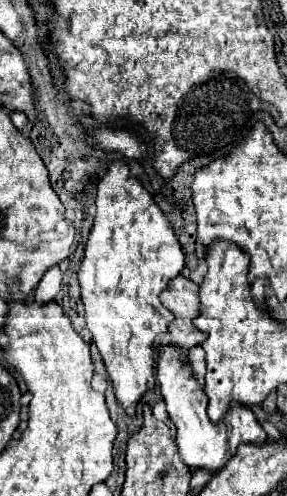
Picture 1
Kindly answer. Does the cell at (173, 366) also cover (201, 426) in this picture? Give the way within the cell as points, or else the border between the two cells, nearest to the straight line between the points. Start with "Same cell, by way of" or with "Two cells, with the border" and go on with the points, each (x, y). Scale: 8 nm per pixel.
Same cell, by way of (173, 381), (199, 428)

